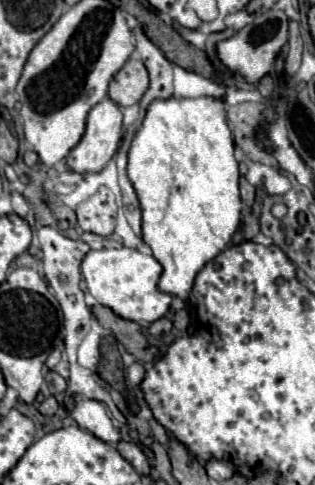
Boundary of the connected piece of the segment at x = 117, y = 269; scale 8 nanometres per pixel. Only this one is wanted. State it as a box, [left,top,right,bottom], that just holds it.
[82,248,174,326]

